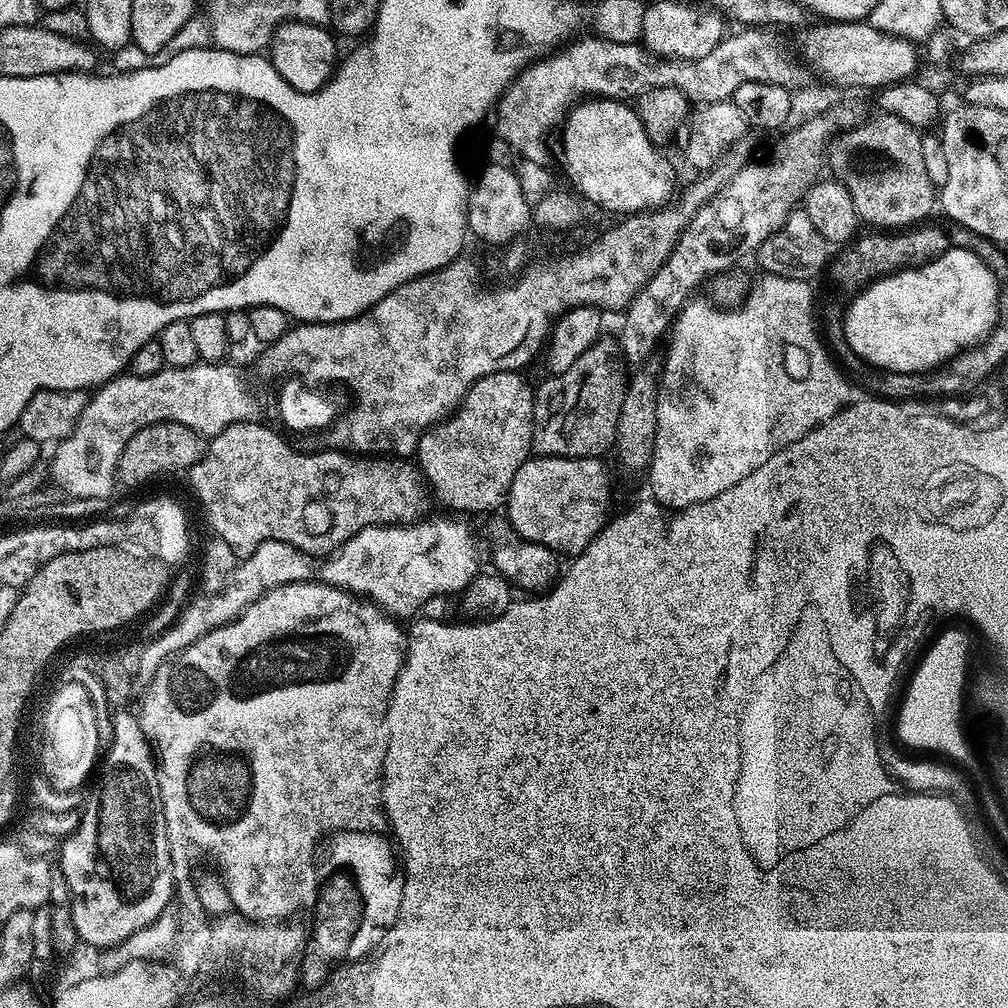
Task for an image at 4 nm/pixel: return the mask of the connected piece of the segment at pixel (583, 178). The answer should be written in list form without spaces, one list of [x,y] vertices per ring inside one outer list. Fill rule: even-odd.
[[[584,98],[564,116],[562,129],[564,137],[560,140],[560,160],[564,163],[567,183],[585,201],[597,204],[608,212],[631,214],[662,208],[673,199],[672,168],[663,156],[661,149],[653,144],[638,118],[635,107],[619,100],[607,98]]]

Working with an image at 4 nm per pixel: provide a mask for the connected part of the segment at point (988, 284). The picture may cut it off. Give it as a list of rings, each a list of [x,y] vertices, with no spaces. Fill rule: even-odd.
[[[949,247],[948,251],[937,256],[928,264],[922,264],[915,268],[905,268],[892,273],[890,276],[881,276],[880,279],[871,281],[867,286],[861,287],[853,295],[857,296],[853,298],[852,305],[843,313],[846,342],[849,343],[851,350],[865,365],[870,366],[870,364],[873,364],[876,368],[884,368],[880,370],[888,374],[924,374],[929,370],[935,370],[941,364],[947,364],[953,358],[959,357],[962,348],[968,347],[978,340],[980,342],[991,331],[995,320],[998,318],[999,296],[1002,289],[1000,284],[996,285],[996,282],[998,282],[998,276],[983,264],[982,258],[978,258],[970,250]]]

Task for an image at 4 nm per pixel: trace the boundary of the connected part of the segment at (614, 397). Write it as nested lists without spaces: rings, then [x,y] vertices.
[[[601,338],[596,341],[594,346],[590,346],[590,350],[586,350],[586,354],[582,354],[582,358],[578,358],[578,362],[574,362],[574,366],[570,366],[570,370],[565,372],[558,372],[549,375],[549,380],[544,380],[540,384],[540,389],[537,387],[534,392],[534,399],[532,401],[532,450],[538,456],[595,456],[597,458],[603,457],[613,447],[615,442],[615,428],[618,422],[619,410],[622,406],[623,396],[626,387],[626,375],[620,369],[622,360],[622,353],[620,345],[615,339],[607,340]]]

